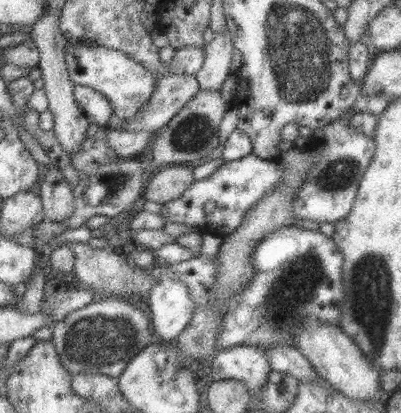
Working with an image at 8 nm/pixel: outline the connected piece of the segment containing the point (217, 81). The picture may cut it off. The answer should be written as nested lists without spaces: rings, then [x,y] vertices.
[[[228,32],[213,33],[213,38],[204,46],[204,60],[193,78],[200,89],[220,89],[230,75],[230,62],[234,52]]]

